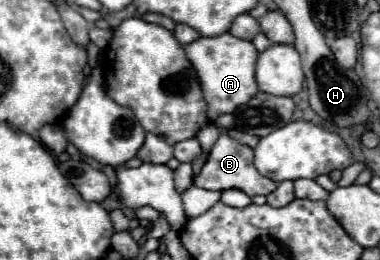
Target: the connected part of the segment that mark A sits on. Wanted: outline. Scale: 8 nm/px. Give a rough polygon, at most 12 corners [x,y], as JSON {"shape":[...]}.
{"shape":[[225,32],[187,44],[209,120],[259,92],[249,40]]}

